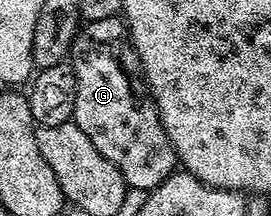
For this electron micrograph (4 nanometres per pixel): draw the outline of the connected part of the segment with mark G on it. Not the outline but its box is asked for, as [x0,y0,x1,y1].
[68,16,176,191]

